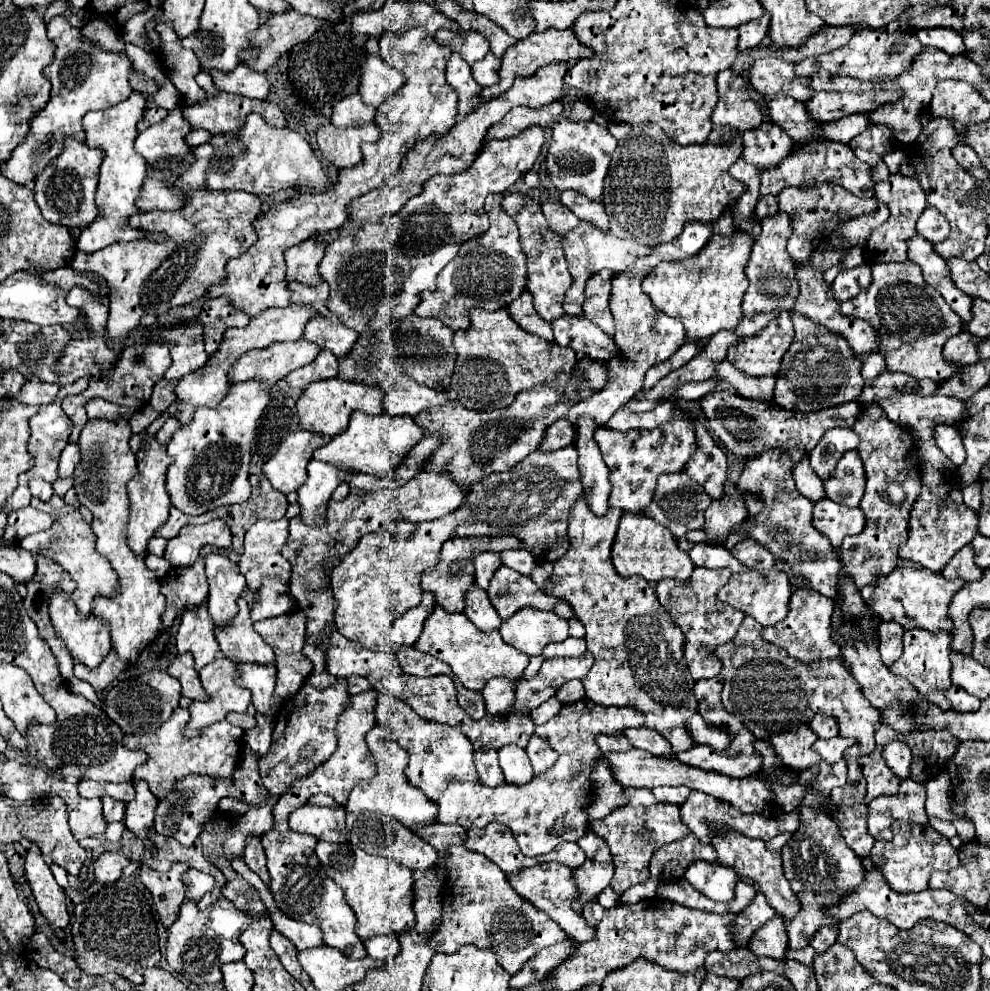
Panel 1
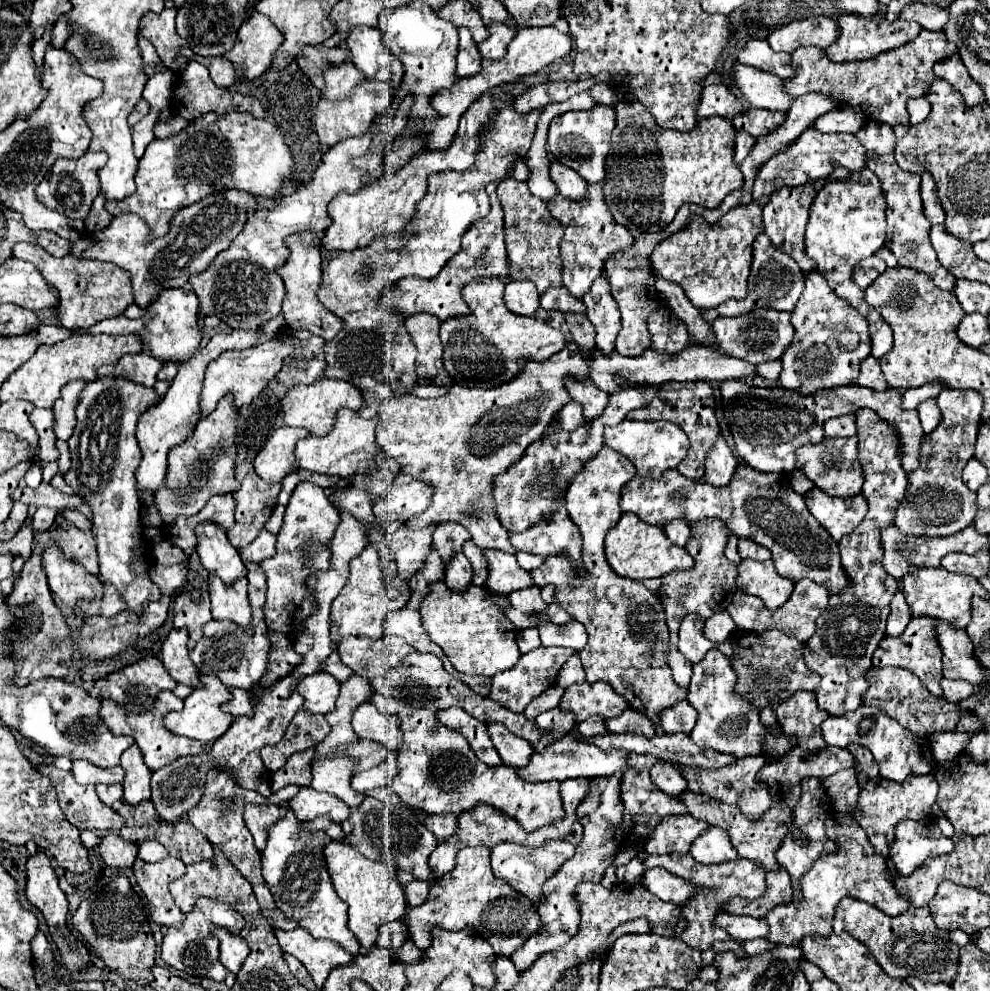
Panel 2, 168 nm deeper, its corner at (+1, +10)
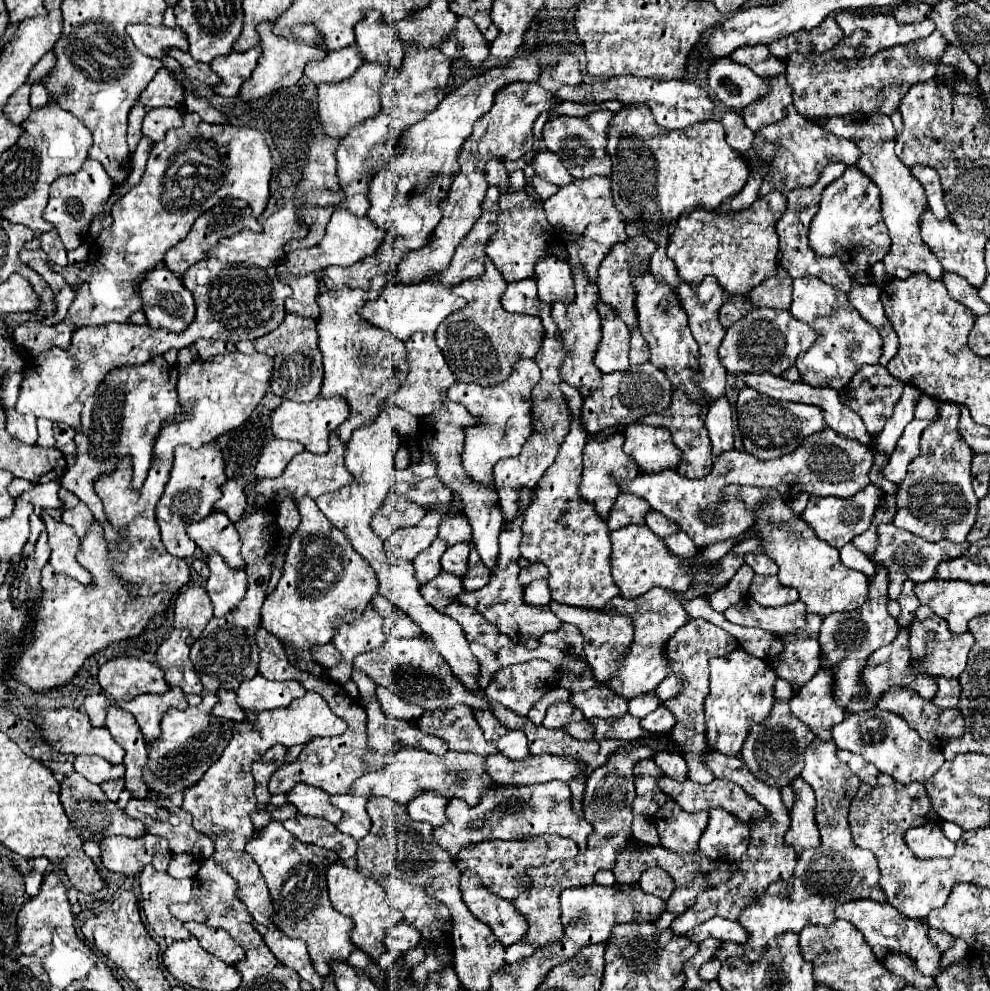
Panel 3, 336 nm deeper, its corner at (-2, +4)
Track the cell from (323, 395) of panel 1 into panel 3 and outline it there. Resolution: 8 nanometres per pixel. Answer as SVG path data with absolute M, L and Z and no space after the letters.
M318 396L312 402L292 402L284 400L270 416L270 428L276 438L282 440L296 440L304 444L304 448L312 454L326 454L328 452L328 436L334 432L344 420L348 418L348 404L344 398L322 398Z

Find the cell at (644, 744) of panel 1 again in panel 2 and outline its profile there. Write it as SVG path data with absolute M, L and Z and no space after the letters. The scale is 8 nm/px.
M627 708L621 716L617 718L611 718L611 720L605 720L605 726L609 728L609 732L637 732L637 734L643 734L645 738L653 738L655 736L655 730L649 726L649 722L637 714L635 710Z

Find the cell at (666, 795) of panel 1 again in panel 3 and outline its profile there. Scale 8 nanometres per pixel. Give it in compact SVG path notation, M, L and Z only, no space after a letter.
M658 752L654 756L654 762L662 768L662 772L674 780L686 780L688 778L688 768L684 764L684 758L680 752Z

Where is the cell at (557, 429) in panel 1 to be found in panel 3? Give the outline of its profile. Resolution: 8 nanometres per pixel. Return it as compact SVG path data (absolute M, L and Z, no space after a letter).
M646 362L640 366L632 366L630 370L624 372L604 374L600 378L600 388L596 392L590 392L588 398L584 398L582 420L590 434L596 434L606 428L626 428L628 424L634 424L648 414L664 412L670 400L672 400L670 380L652 362Z

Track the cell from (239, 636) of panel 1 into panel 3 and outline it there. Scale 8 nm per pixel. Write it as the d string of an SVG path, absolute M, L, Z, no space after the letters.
M210 552L206 558L210 566L210 578L206 582L206 590L214 604L214 616L224 616L234 610L244 594L246 594L246 572L240 568L228 568L222 556Z

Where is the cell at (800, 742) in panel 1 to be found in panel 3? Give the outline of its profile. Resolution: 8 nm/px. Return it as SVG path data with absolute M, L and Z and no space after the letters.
M820 668L816 676L792 696L790 708L820 740L830 740L832 728L844 720L844 708L840 708L832 696L832 672L826 668Z

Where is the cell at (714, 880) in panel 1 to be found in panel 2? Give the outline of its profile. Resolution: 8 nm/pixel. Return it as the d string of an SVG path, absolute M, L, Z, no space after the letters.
M709 826L705 834L693 842L691 852L689 852L697 862L703 862L705 866L709 864L721 864L739 858L737 850L729 842L729 834L717 826Z

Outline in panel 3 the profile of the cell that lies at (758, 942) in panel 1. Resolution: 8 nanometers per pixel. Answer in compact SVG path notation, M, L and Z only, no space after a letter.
M722 916L718 918L710 918L706 920L704 924L692 928L688 934L686 934L692 942L700 944L702 940L706 938L716 938L716 940L730 940L730 942L744 942L748 940L748 932L744 930L744 926L740 922L732 922L732 920L726 920Z

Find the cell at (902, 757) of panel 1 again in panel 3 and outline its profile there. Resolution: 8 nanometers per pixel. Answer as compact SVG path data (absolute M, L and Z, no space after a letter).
M880 708L846 716L844 722L834 726L832 738L840 750L860 754L868 762L876 764L880 772L890 774L900 784L926 782L944 764L944 754L940 748L932 748L932 744L922 740L918 732L910 728L900 716Z

